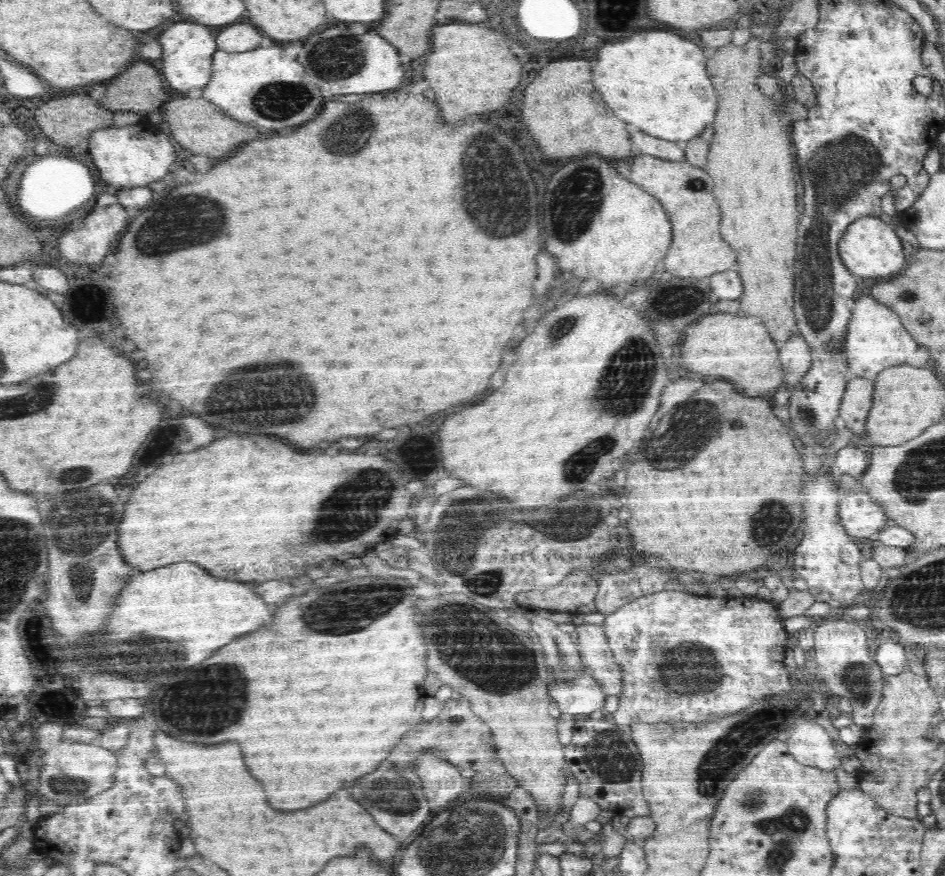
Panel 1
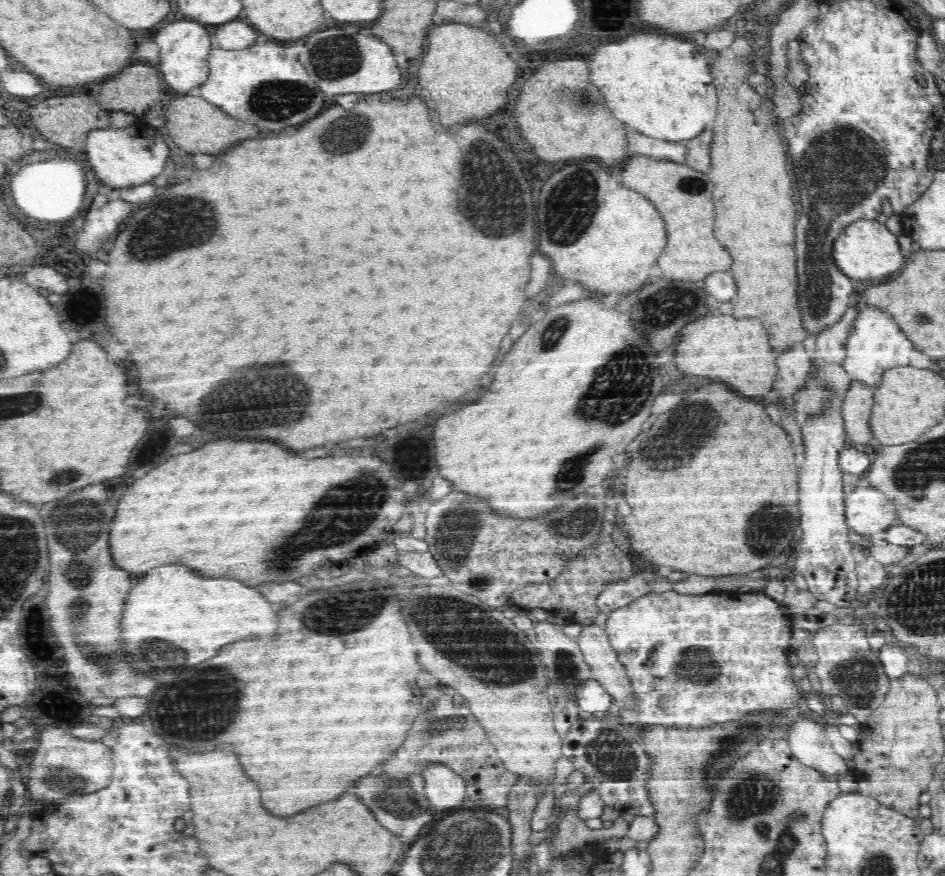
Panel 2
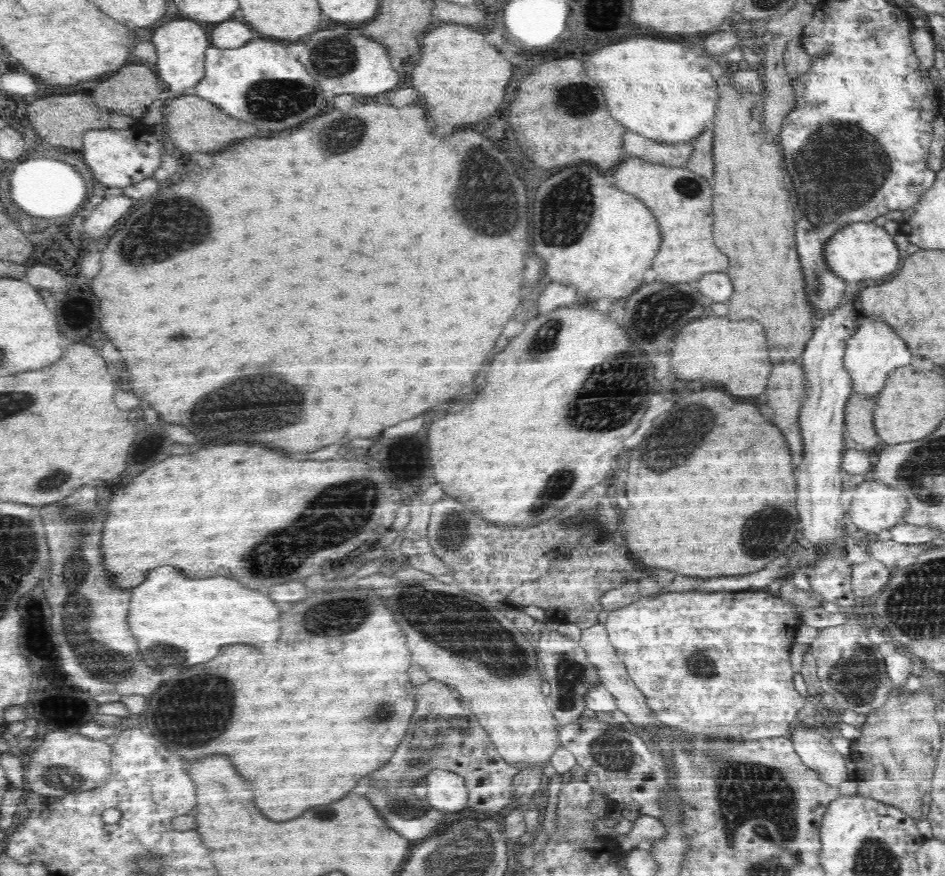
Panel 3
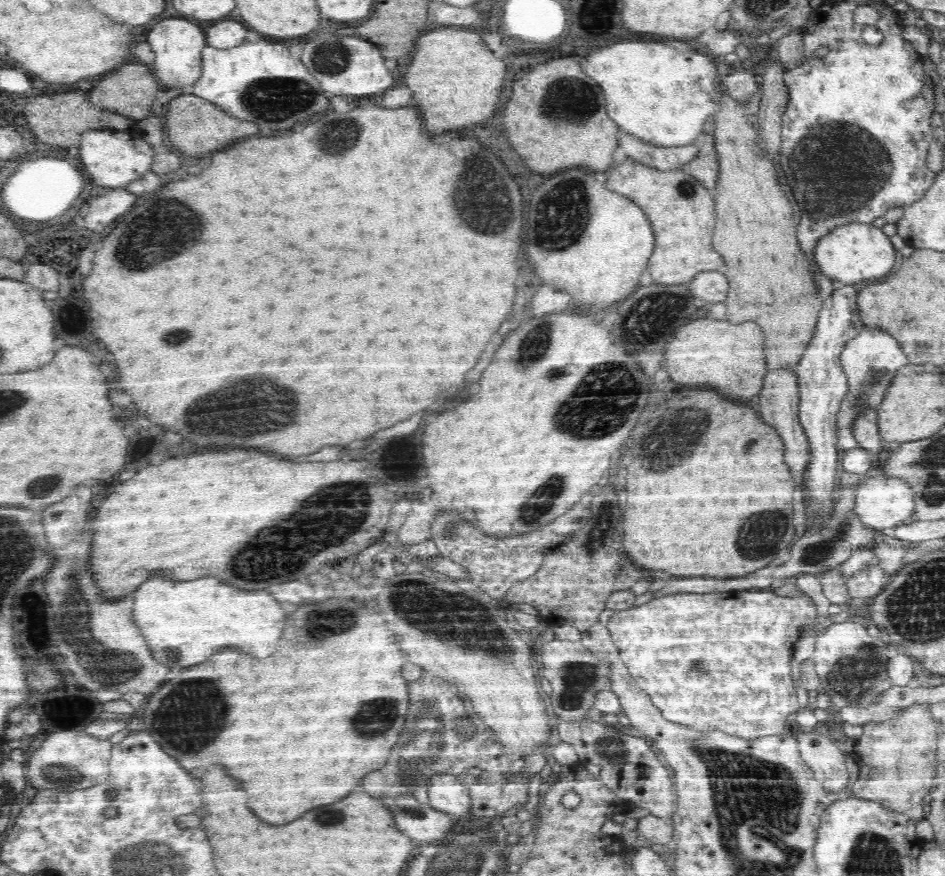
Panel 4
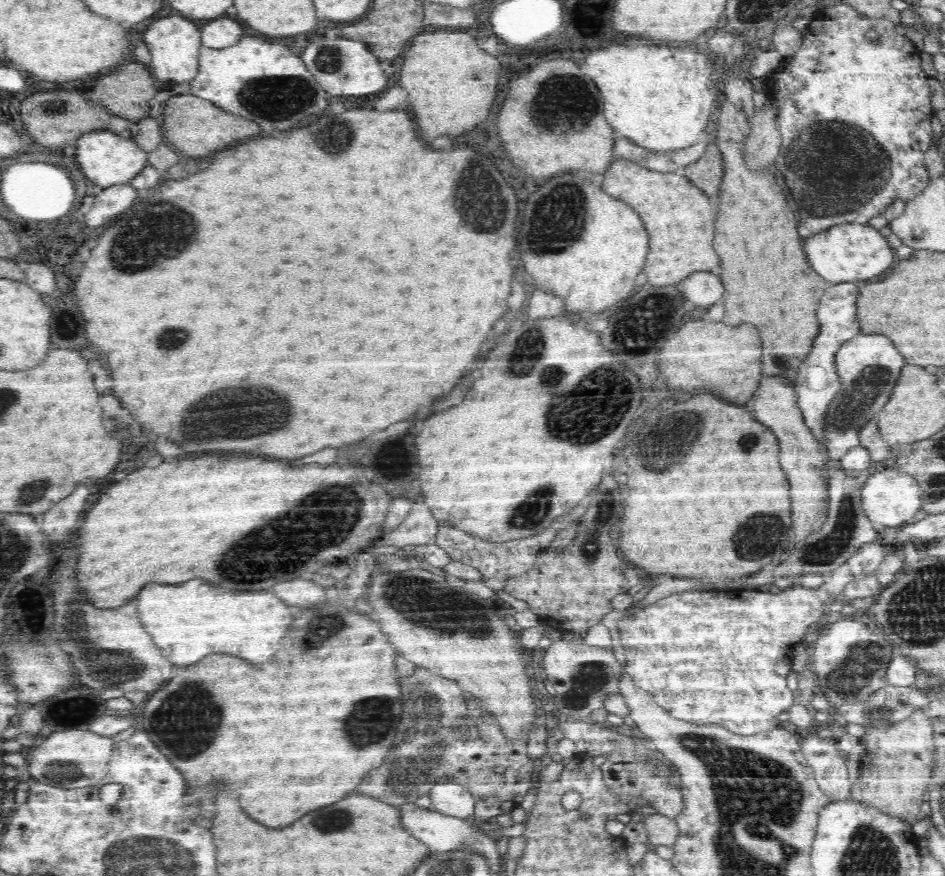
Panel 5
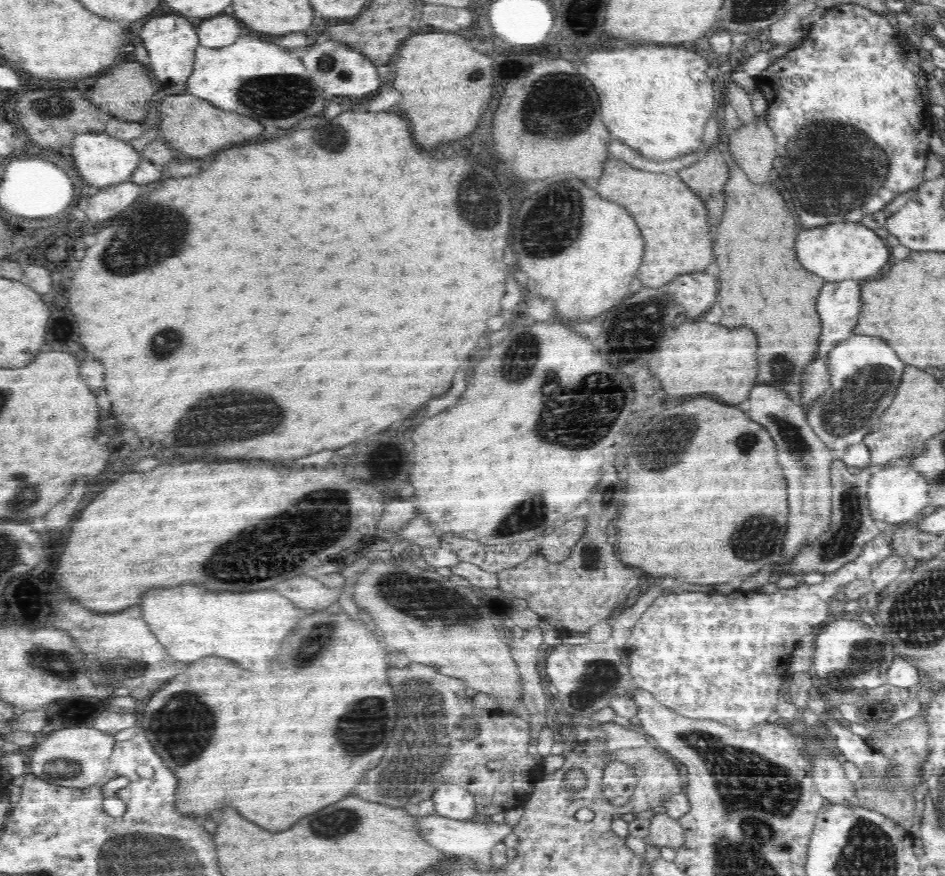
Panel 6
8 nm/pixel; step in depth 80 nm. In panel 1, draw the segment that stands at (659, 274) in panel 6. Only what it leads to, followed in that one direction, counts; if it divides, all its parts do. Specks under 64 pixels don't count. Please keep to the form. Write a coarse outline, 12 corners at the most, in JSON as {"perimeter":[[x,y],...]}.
{"perimeter":[[634,154],[630,182],[662,202],[680,278],[730,270],[706,170]]}

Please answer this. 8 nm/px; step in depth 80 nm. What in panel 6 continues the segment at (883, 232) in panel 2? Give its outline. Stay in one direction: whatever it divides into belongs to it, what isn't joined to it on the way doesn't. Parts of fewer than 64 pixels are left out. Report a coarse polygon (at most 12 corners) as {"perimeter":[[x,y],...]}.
{"perimeter":[[862,223],[802,228],[800,264],[827,282],[870,279],[890,258]]}

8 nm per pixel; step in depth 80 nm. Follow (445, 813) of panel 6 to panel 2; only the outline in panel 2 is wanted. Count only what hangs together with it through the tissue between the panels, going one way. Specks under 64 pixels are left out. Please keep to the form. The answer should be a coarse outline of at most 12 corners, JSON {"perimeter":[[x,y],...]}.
{"perimeter":[[448,766],[421,772],[438,810],[467,804],[466,782]]}

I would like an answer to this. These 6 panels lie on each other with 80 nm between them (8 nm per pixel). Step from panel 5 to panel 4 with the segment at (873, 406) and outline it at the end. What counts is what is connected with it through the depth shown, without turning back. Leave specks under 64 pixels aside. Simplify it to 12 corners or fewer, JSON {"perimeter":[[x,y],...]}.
{"perimeter":[[864,327],[840,354],[848,392],[838,452],[860,446],[853,420],[876,408],[908,356],[889,332]]}

